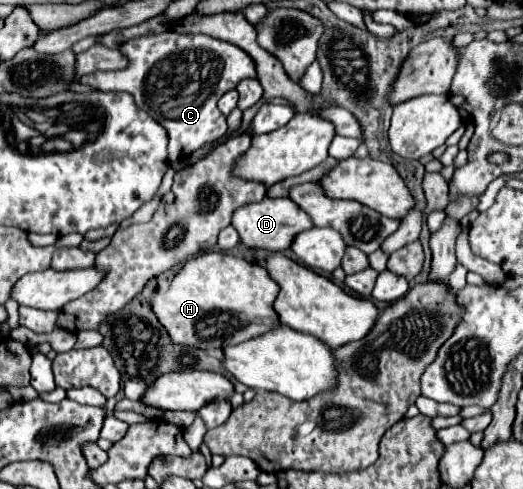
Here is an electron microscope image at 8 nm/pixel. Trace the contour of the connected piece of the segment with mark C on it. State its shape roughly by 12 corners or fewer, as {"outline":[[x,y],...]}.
{"outline":[[175,31],[121,45],[129,67],[83,75],[129,93],[169,161],[223,137],[217,101],[253,59]]}

